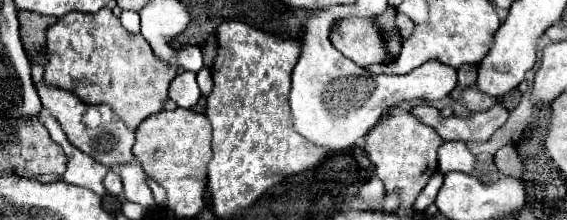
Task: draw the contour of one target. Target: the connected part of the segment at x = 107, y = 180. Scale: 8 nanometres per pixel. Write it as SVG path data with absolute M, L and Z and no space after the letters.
M108 171L108 175L104 177L104 187L110 195L120 195L122 193L122 181L118 177L118 173L114 171Z

